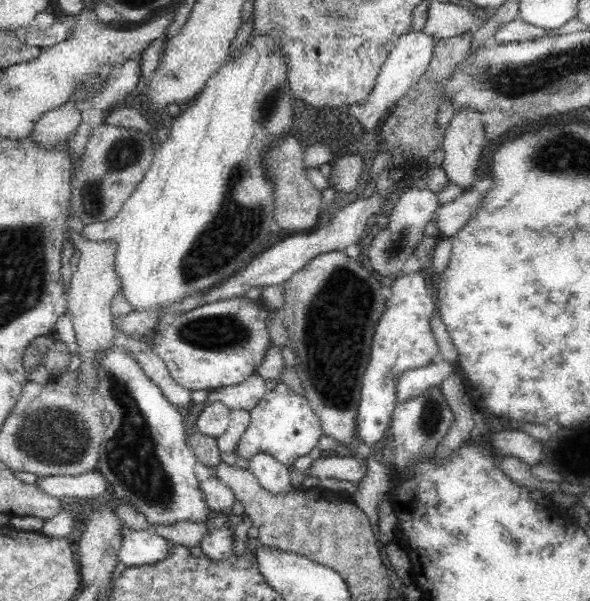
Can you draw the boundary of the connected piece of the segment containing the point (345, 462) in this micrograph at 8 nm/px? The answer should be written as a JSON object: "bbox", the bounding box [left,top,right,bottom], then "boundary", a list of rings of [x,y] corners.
{"bbox":[310,456,364,487],"boundary":[[[335,456],[316,459],[310,465],[310,475],[321,480],[336,479],[340,482],[351,482],[357,487],[363,479],[364,471],[355,458]]]}

